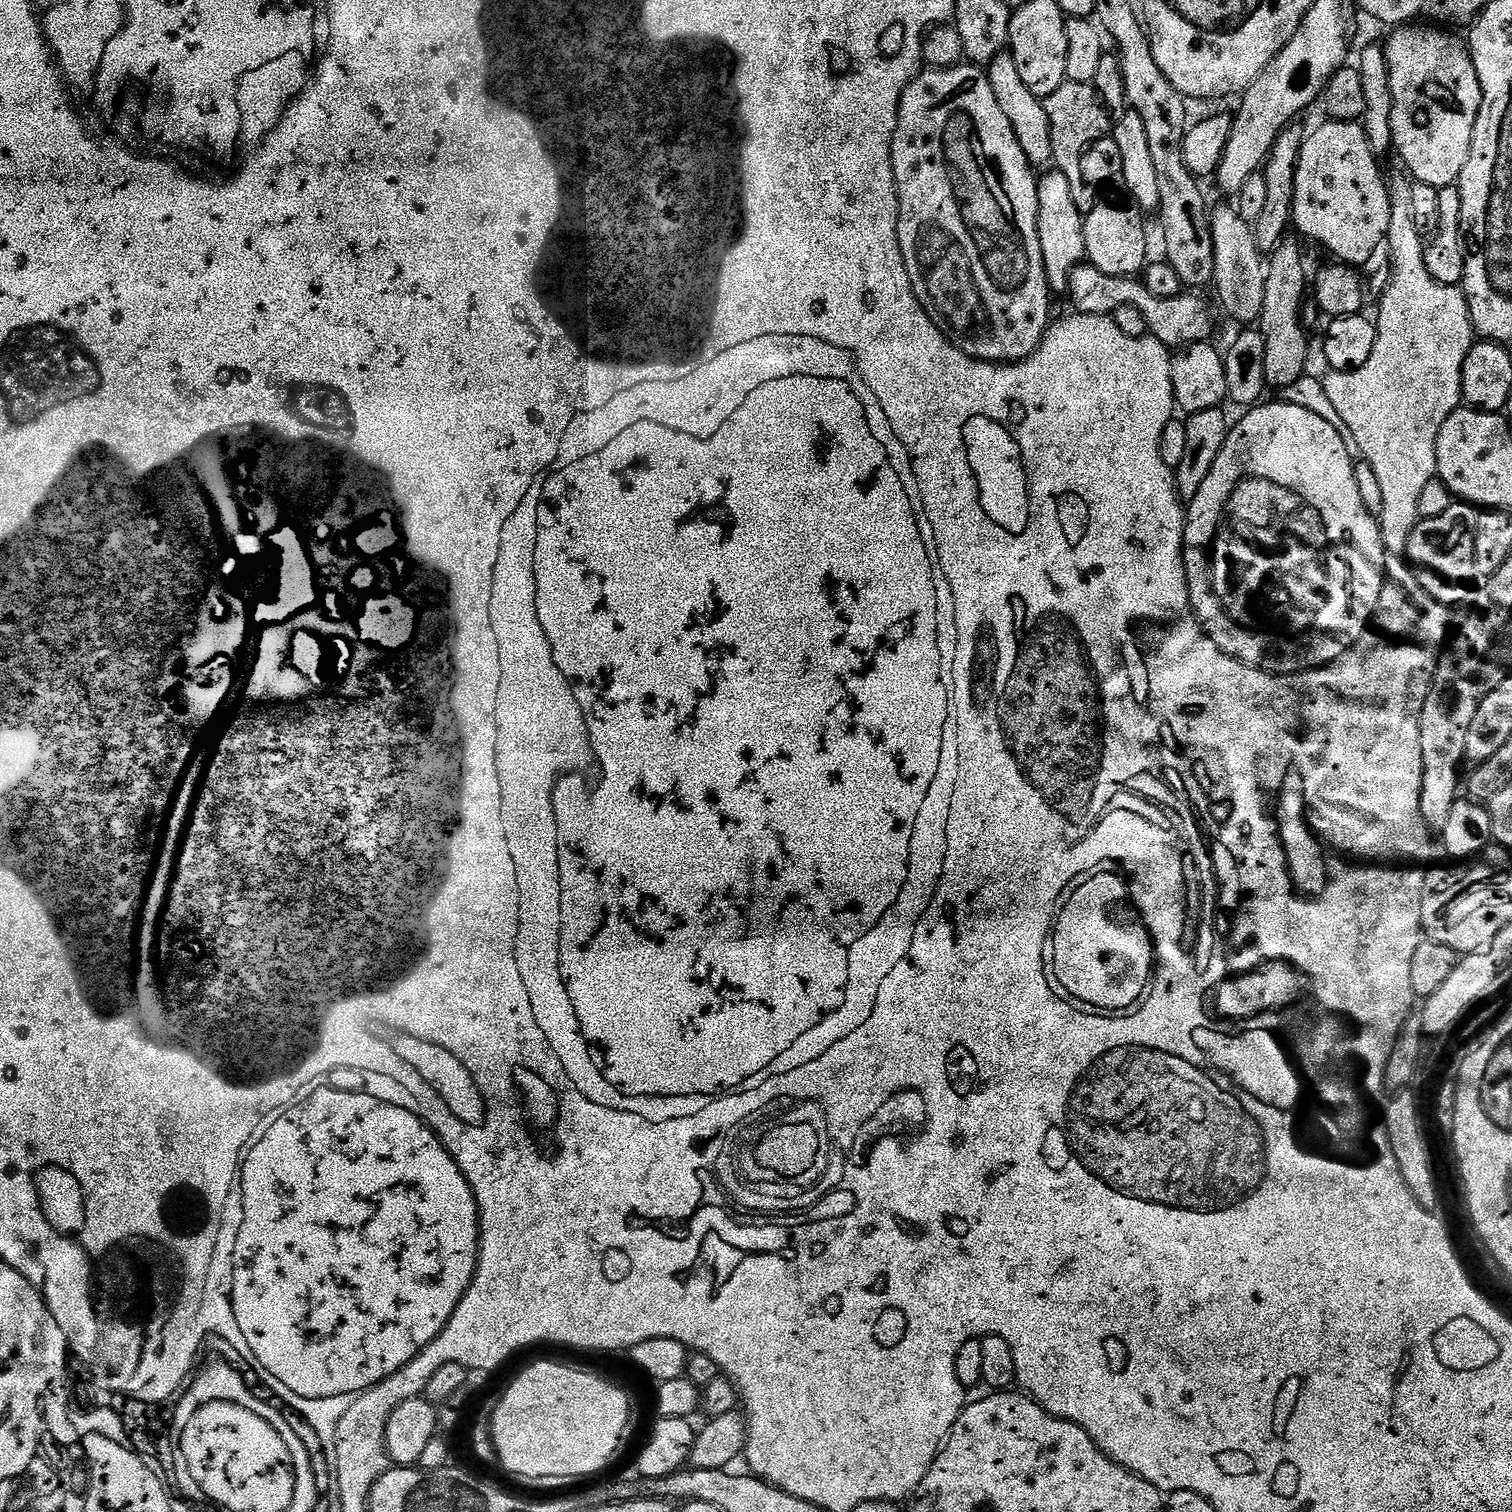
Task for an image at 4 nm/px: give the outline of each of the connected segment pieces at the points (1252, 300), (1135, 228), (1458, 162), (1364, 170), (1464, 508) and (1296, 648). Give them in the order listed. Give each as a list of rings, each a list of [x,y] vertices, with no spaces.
[[[1235,207],[1211,209],[1212,237],[1214,238],[1214,289],[1220,295],[1220,304],[1240,323],[1240,326],[1252,326],[1262,314],[1262,302],[1266,302],[1266,260],[1256,244],[1253,225],[1241,218]]]
[[[1097,202],[1084,217],[1084,237],[1087,263],[1093,264],[1102,274],[1131,276],[1143,273],[1149,263],[1148,232],[1144,229],[1145,213],[1135,203],[1104,204]]]
[[[1413,22],[1403,26],[1396,26],[1391,29],[1392,37],[1389,38],[1388,44],[1383,45],[1384,53],[1388,59],[1390,66],[1390,90],[1394,98],[1394,106],[1392,107],[1392,146],[1395,155],[1400,155],[1400,160],[1405,164],[1407,175],[1411,177],[1417,184],[1425,184],[1426,186],[1434,186],[1435,188],[1451,188],[1457,183],[1462,174],[1462,170],[1466,166],[1466,158],[1470,154],[1470,142],[1474,134],[1474,126],[1478,118],[1478,110],[1482,102],[1482,94],[1480,93],[1480,83],[1478,82],[1478,74],[1474,70],[1474,62],[1472,61],[1472,53],[1468,51],[1468,45],[1463,39],[1460,40],[1456,36],[1451,36],[1451,31],[1445,30],[1440,26],[1425,26],[1420,22]]]
[[[1328,120],[1321,128],[1309,131],[1298,158],[1294,178],[1292,224],[1304,236],[1333,252],[1337,261],[1349,266],[1361,266],[1385,243],[1390,226],[1390,198],[1386,176],[1380,173],[1381,161],[1370,150],[1363,127],[1346,120]]]
[[[1453,502],[1438,517],[1421,519],[1414,526],[1407,557],[1420,571],[1420,584],[1435,600],[1449,606],[1464,604],[1467,600],[1469,603],[1470,589],[1478,580],[1474,566],[1474,530],[1477,526],[1477,509],[1467,502]]]
[[[1281,402],[1261,403],[1253,407],[1240,421],[1231,425],[1222,454],[1218,454],[1206,482],[1202,482],[1198,494],[1186,508],[1184,521],[1184,569],[1190,590],[1192,612],[1201,628],[1218,650],[1235,660],[1249,664],[1251,668],[1260,668],[1263,672],[1287,674],[1289,672],[1306,672],[1310,668],[1322,668],[1334,662],[1350,646],[1354,646],[1369,631],[1376,615],[1378,598],[1384,585],[1384,543],[1380,533],[1380,522],[1377,517],[1366,510],[1362,494],[1358,494],[1356,481],[1356,464],[1354,453],[1346,450],[1342,437],[1330,422],[1318,414],[1301,406]]]

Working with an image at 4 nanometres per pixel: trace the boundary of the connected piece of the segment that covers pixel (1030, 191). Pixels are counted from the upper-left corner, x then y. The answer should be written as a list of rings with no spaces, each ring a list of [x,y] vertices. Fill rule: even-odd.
[[[961,62],[952,68],[928,68],[917,74],[906,86],[900,99],[900,109],[896,119],[896,132],[892,135],[892,169],[896,179],[896,193],[900,209],[898,210],[898,242],[914,294],[918,302],[930,314],[930,318],[942,329],[948,341],[961,348],[968,356],[976,360],[986,360],[993,364],[1011,364],[1025,360],[1042,341],[1050,327],[1048,320],[1048,296],[1050,289],[1046,270],[1042,262],[1042,246],[1038,246],[1038,179],[1032,163],[1022,154],[1018,138],[1010,126],[994,90],[990,90],[987,71],[971,62]]]

